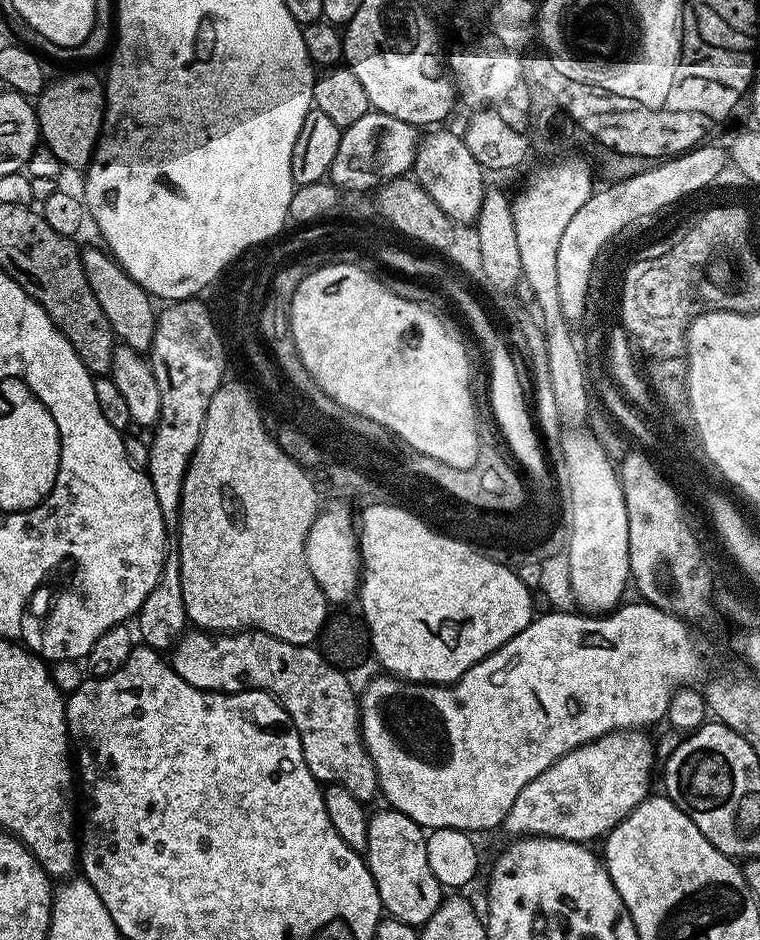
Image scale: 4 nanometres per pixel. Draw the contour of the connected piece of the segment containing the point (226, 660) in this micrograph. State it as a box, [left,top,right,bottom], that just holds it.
[174,630,380,802]

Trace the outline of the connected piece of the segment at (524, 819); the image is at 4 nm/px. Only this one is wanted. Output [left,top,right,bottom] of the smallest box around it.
[503,731,652,842]

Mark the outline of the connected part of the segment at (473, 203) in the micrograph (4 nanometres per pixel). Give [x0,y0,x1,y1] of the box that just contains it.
[414,132,486,226]

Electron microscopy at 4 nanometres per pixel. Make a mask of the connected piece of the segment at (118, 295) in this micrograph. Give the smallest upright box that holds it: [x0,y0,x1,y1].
[80,247,158,354]

